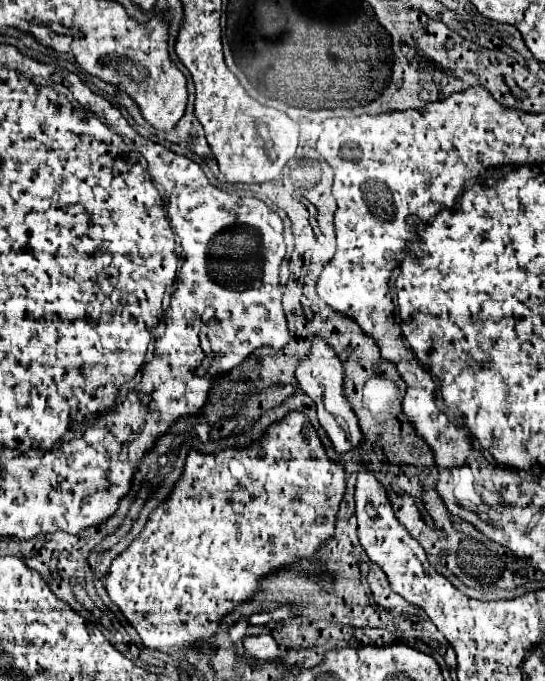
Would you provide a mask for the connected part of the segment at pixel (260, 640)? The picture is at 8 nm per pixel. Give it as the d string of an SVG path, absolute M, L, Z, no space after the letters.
M270 635L250 637L244 641L244 649L254 655L256 659L272 659L278 655L278 645Z

